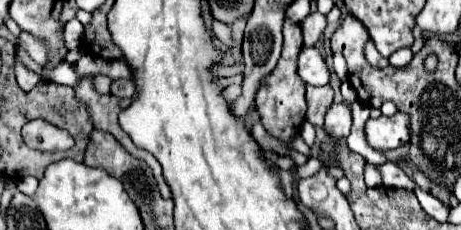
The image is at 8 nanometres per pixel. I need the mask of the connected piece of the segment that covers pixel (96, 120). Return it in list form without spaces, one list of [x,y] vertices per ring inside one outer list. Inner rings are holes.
[[[85,77],[77,87],[75,87],[75,93],[79,99],[83,99],[83,103],[89,105],[89,113],[91,113],[91,119],[93,119],[93,125],[95,129],[101,129],[101,131],[107,131],[111,133],[129,153],[133,153],[137,159],[143,159],[149,163],[149,167],[153,169],[153,175],[157,179],[157,185],[159,185],[159,191],[163,195],[163,199],[171,199],[171,189],[169,185],[165,183],[163,179],[163,173],[161,173],[161,165],[159,161],[145,149],[137,147],[129,135],[119,127],[119,121],[117,121],[117,115],[121,113],[121,107],[119,107],[119,97],[107,93],[107,95],[101,95],[95,91],[95,87],[91,85],[91,79]]]

